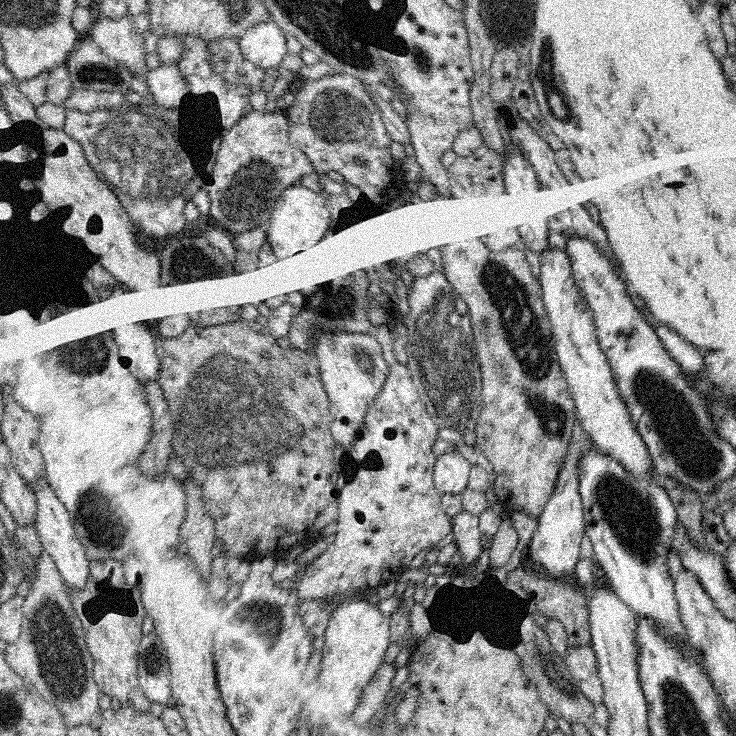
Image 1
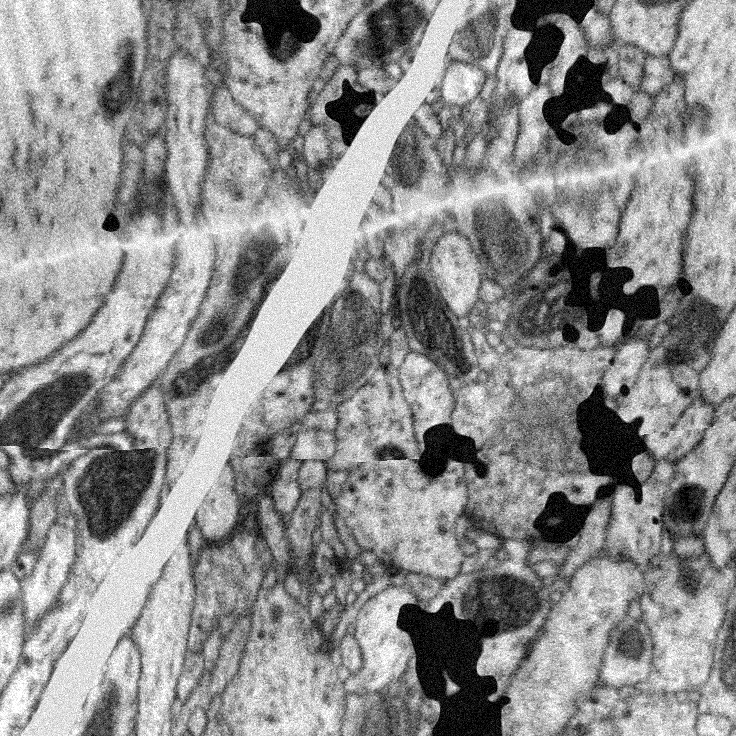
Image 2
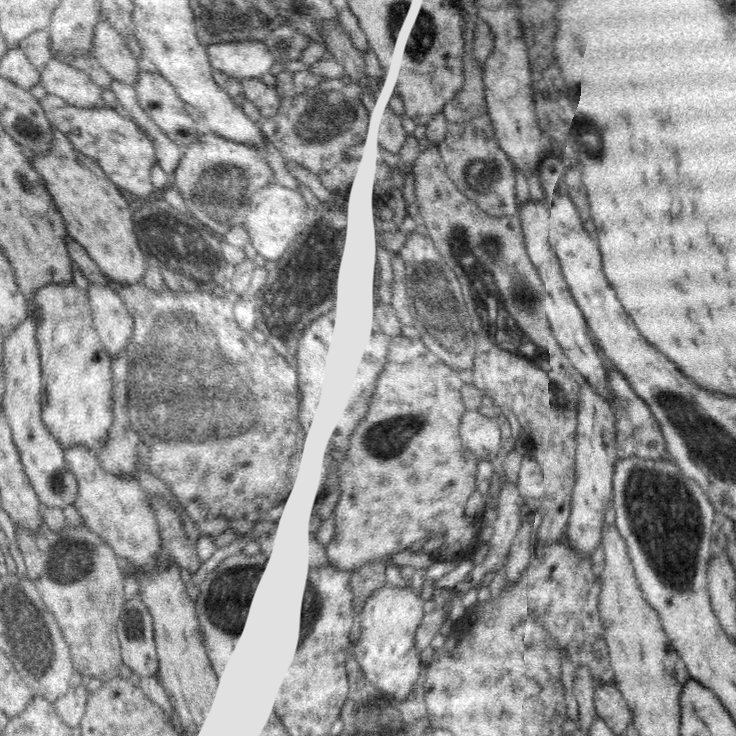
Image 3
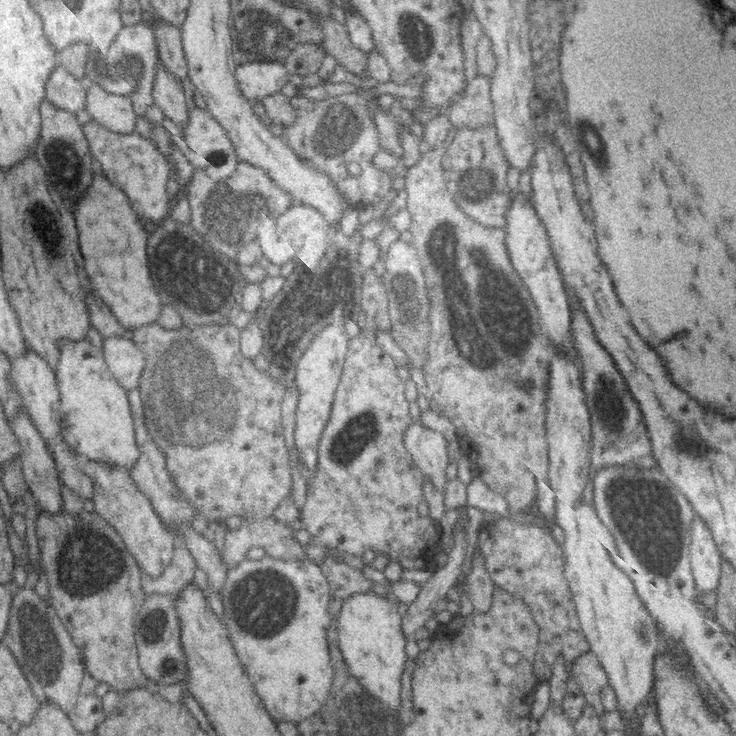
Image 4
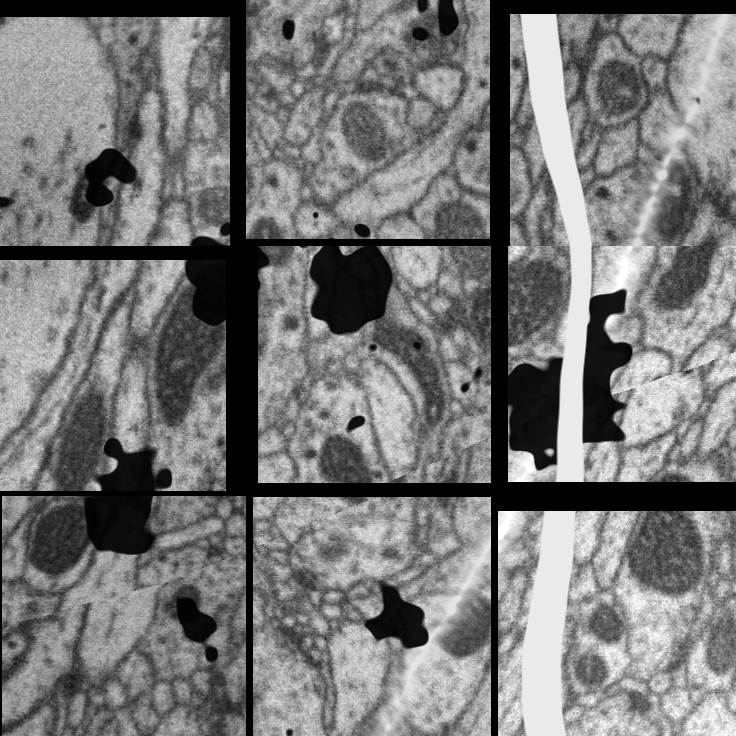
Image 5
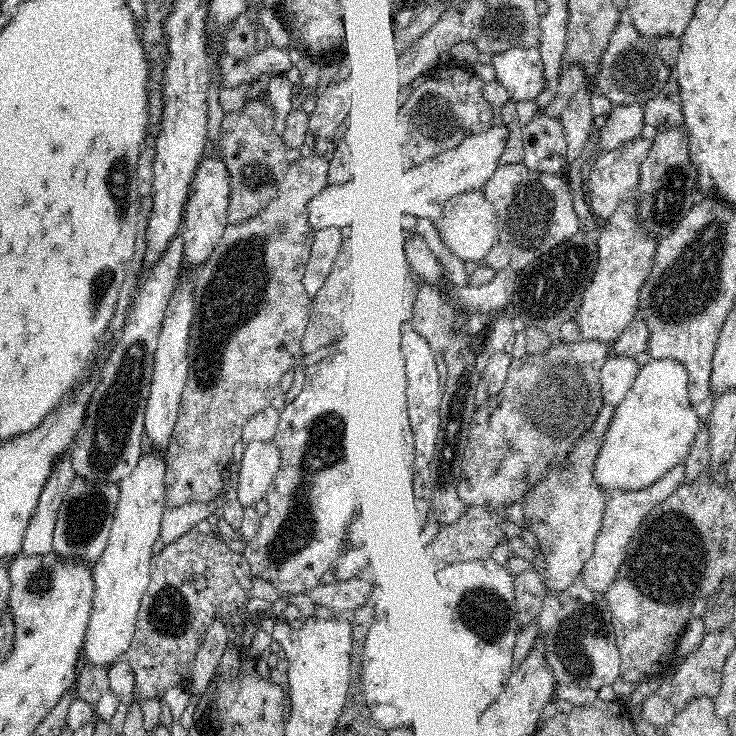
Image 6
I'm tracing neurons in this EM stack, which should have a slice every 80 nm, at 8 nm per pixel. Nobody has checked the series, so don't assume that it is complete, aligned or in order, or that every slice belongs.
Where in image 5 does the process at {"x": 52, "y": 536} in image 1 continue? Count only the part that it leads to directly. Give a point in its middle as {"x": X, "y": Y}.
{"x": 720, "y": 418}

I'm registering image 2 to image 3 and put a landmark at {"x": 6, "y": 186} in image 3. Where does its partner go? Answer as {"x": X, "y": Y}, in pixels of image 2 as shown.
{"x": 713, "y": 239}

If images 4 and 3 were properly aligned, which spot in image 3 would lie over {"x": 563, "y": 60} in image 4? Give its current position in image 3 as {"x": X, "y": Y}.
{"x": 569, "y": 39}

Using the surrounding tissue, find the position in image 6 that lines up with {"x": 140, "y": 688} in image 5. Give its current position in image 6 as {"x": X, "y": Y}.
{"x": 130, "y": 702}

